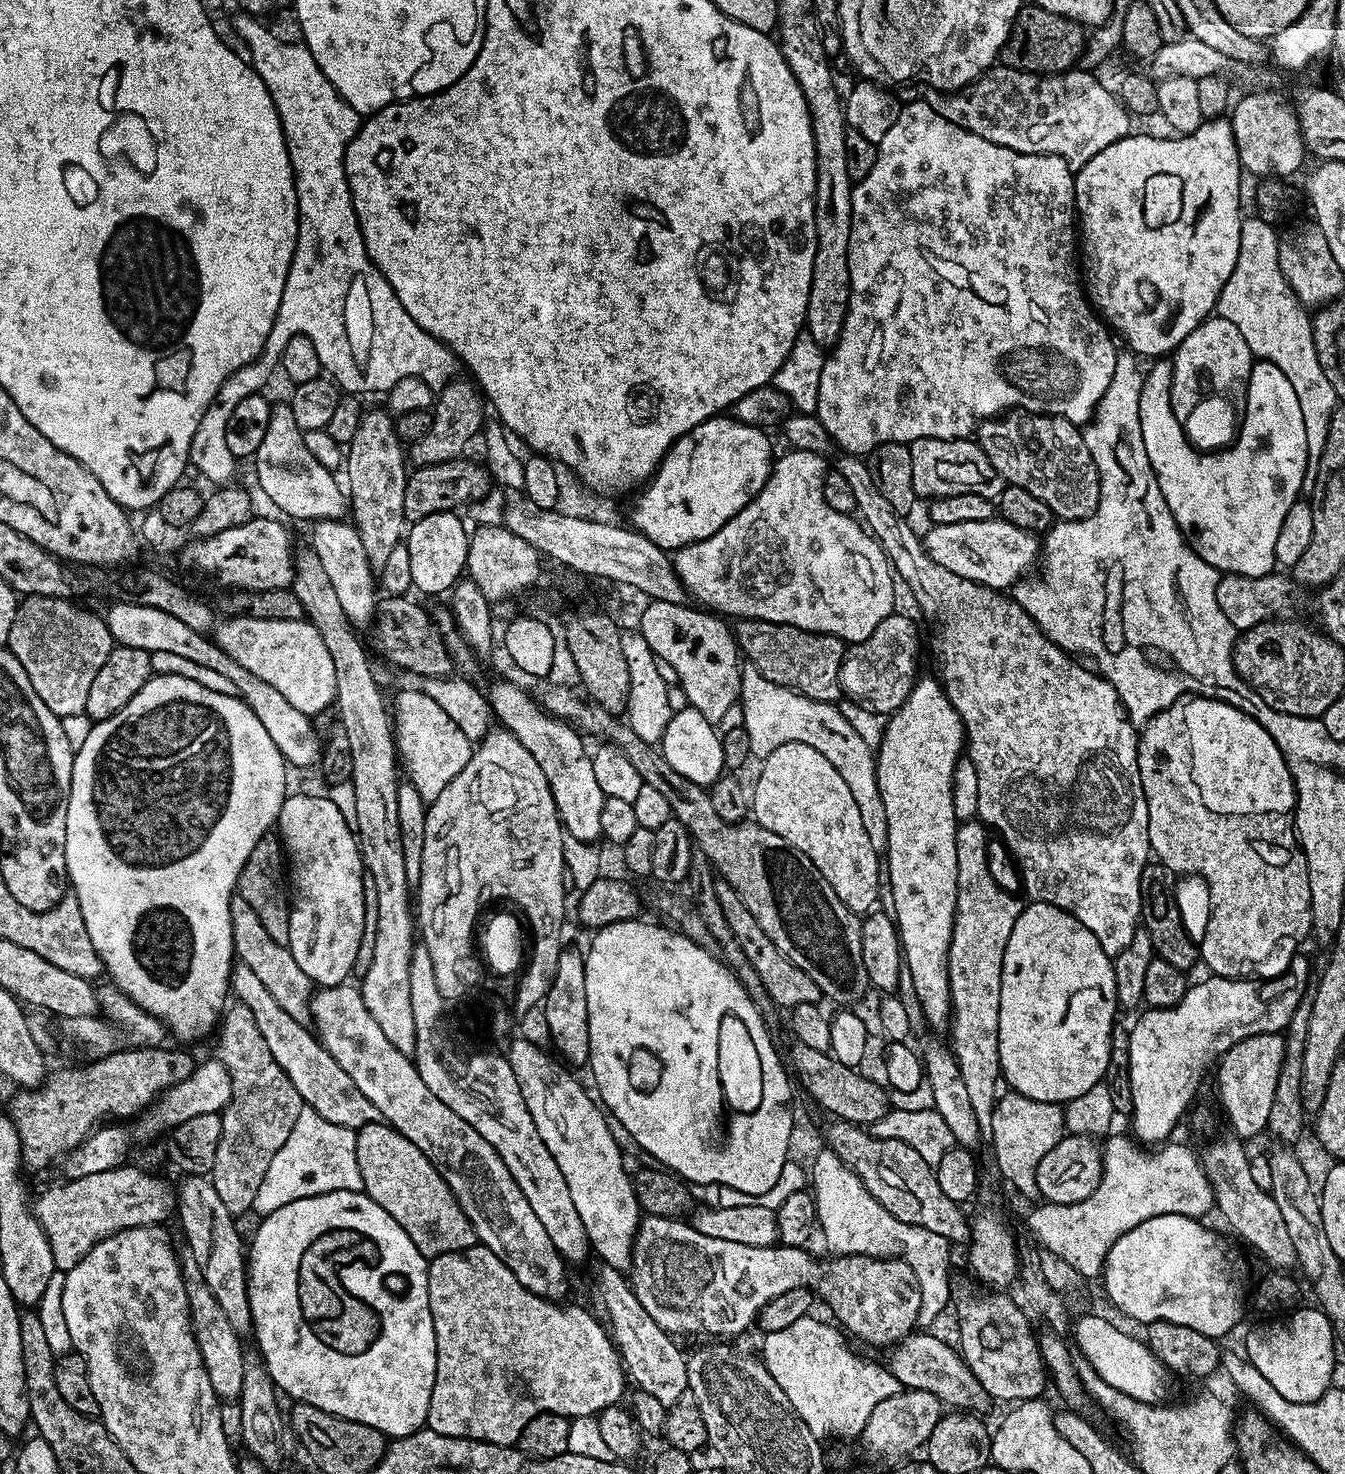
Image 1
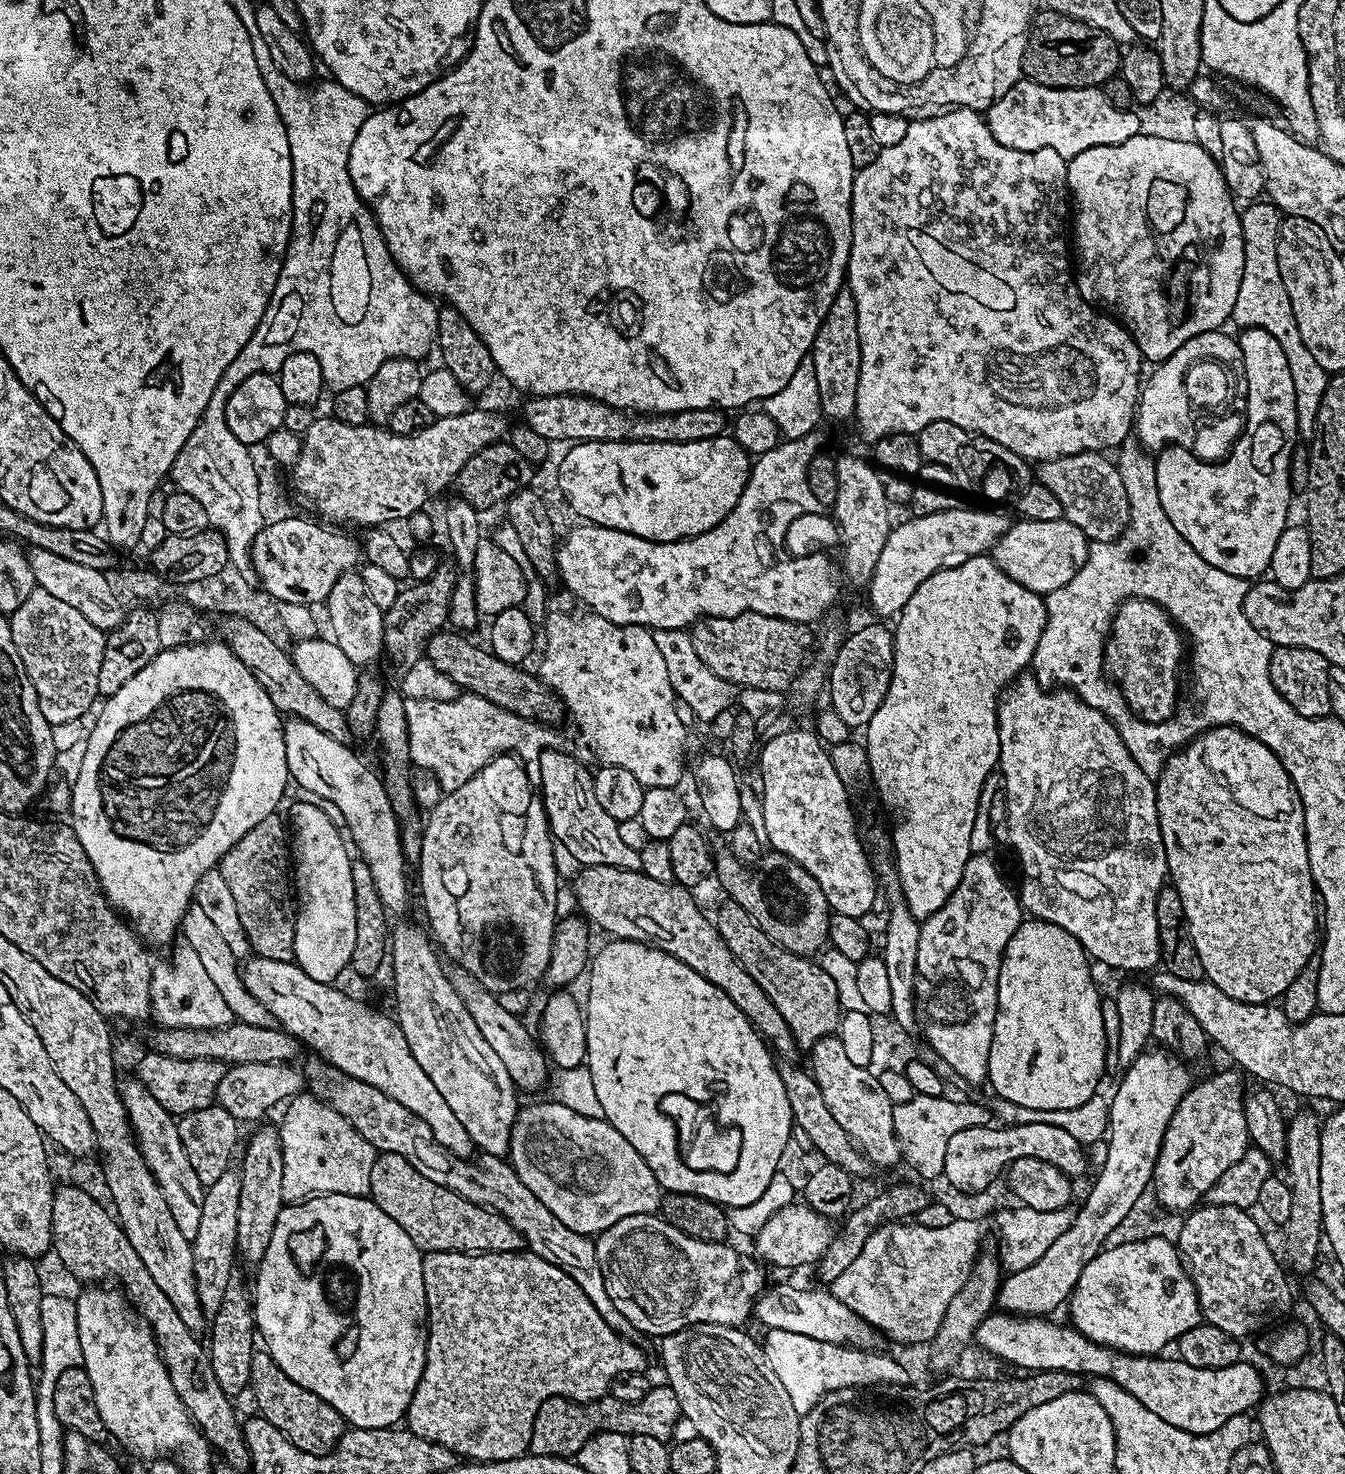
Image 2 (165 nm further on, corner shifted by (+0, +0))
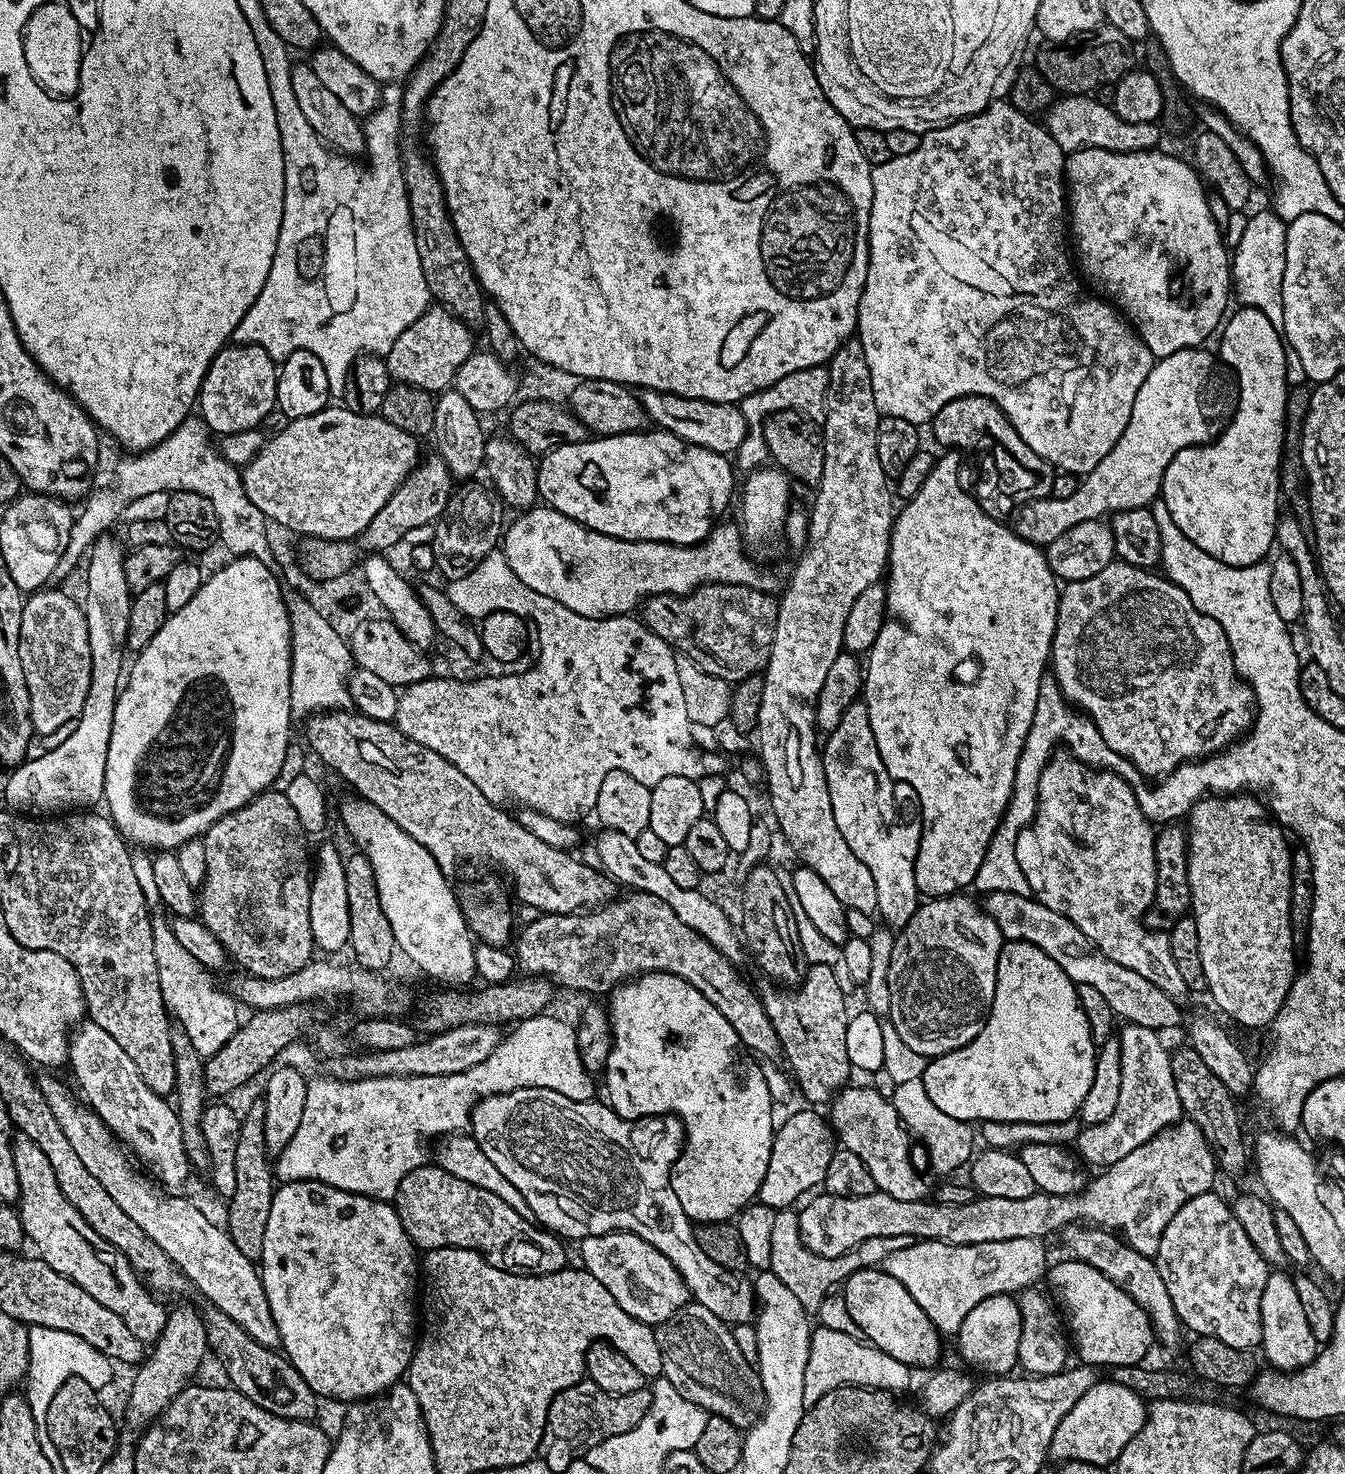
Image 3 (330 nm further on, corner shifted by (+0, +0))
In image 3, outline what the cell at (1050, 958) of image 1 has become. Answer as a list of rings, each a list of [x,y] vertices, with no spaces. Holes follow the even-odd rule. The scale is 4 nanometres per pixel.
[[[1010,940],[1005,943],[998,958],[994,1002],[978,1038],[974,1038],[974,1042],[958,1050],[929,1059],[922,1079],[926,1086],[926,1094],[930,1094],[930,1102],[934,1102],[934,1106],[938,1106],[942,1114],[950,1114],[950,1118],[958,1118],[965,1122],[994,1120],[997,1124],[1057,1124],[1063,1120],[1071,1120],[1079,1113],[1082,1098],[1086,1098],[1086,1090],[1090,1090],[1090,1082],[1094,1082],[1097,1051],[1098,1047],[1091,1040],[1090,1022],[1087,1021],[1083,1006],[1079,1002],[1077,984],[1068,977],[1066,970],[1062,970],[1062,966],[1058,966],[1058,962],[1054,962],[1054,958],[1050,958],[1050,954],[1038,950],[1038,946],[1021,940]]]

